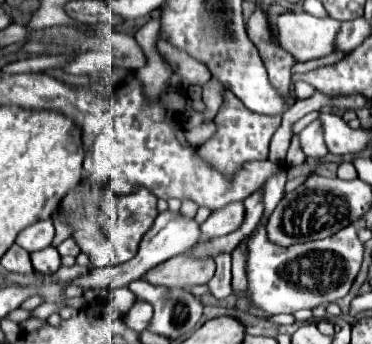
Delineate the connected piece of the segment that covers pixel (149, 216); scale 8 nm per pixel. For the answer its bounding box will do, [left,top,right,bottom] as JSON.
[58,179,158,267]

